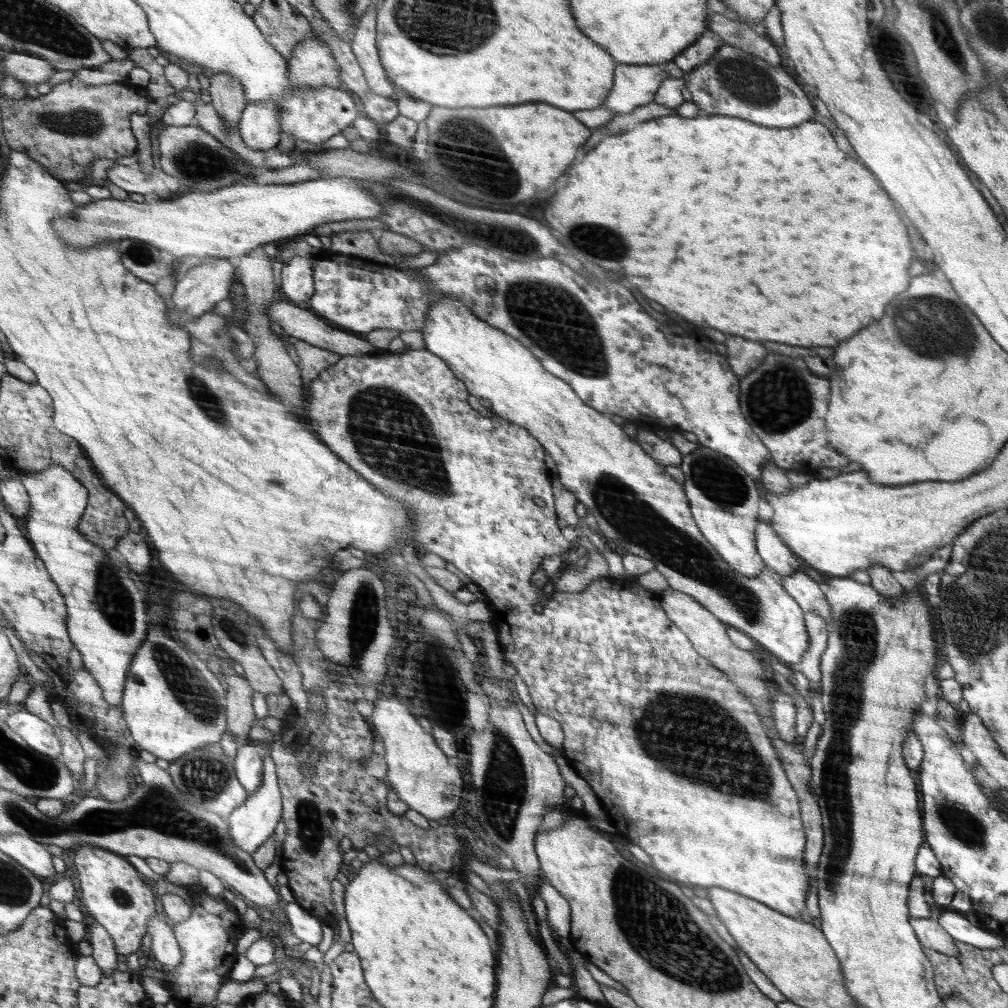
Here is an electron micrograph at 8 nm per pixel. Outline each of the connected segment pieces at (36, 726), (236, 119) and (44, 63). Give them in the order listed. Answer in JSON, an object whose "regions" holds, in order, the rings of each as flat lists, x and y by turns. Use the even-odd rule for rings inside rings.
{"regions":[[[19,707,10,712,7,723,29,742,34,749,49,757,63,756,63,739,54,726,30,710]],[[232,73,210,75,213,103,221,117,227,122,228,130,238,128,248,106,246,87]],[[9,53,4,62,10,75,28,84,53,83,60,72,47,58,28,53]]]}

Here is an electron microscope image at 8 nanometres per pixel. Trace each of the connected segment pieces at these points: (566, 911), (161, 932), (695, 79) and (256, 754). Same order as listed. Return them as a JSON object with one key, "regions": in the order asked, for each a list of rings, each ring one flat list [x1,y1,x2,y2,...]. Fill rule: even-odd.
{"regions":[[[541,882,537,897,547,906,547,920,556,936,568,937,571,927,571,908,569,902,549,882]],[[157,914,149,922,149,934,152,936,149,938,152,945,151,959,163,963,166,971,177,970,183,961,183,951,175,929]],[[724,43,706,64,682,77,686,80,684,90,692,94,692,102,700,108,701,114,744,118,776,128,802,124,814,114,806,94,784,70,774,68,766,59,740,50,740,47]],[[249,741,244,746,239,746,236,757,237,773,239,779,252,794,263,784,263,757,260,751,260,743]]]}

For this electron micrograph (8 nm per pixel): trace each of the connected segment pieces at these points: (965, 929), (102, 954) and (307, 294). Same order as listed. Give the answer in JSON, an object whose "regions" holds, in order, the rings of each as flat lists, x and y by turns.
{"regions":[[[955,911,942,912,938,916,937,923,944,928,954,940,972,944,977,948,988,948,988,950,996,950,1004,948,1007,939,997,936,987,931,981,926,971,925,968,920,962,916,962,913]],[[96,921,88,928,88,936,93,946,94,959,103,967,105,976,112,976,118,970,118,950,110,931]],[[303,256,291,258,282,268,281,296,296,305,310,301,313,297,312,284,315,284,312,271,314,264,308,258]]]}

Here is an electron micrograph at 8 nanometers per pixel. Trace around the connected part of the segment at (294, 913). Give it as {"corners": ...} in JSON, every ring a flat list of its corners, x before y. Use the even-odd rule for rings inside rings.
{"corners":[[295,902,283,904,284,912,291,926,291,933,299,938,302,943,317,946,322,941,322,927,318,918]]}

